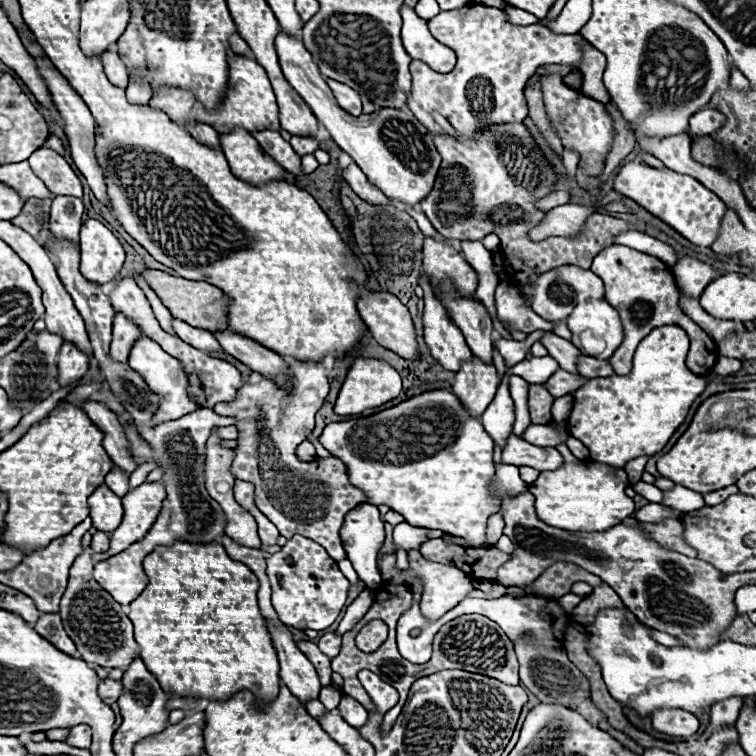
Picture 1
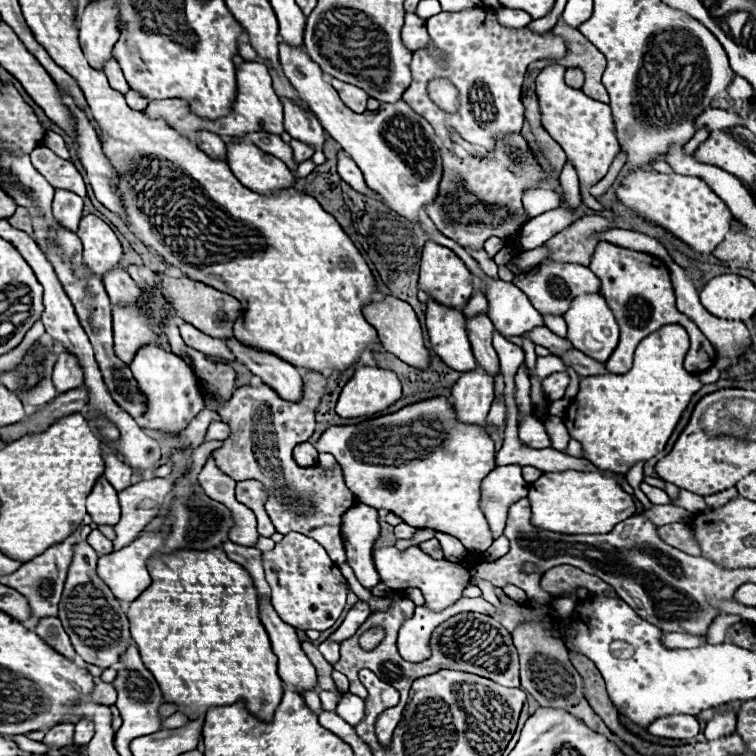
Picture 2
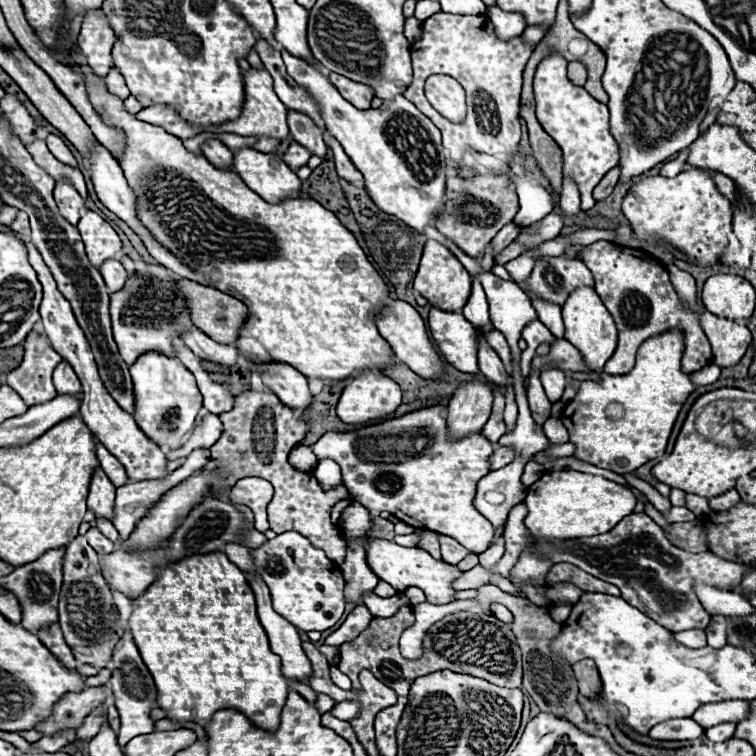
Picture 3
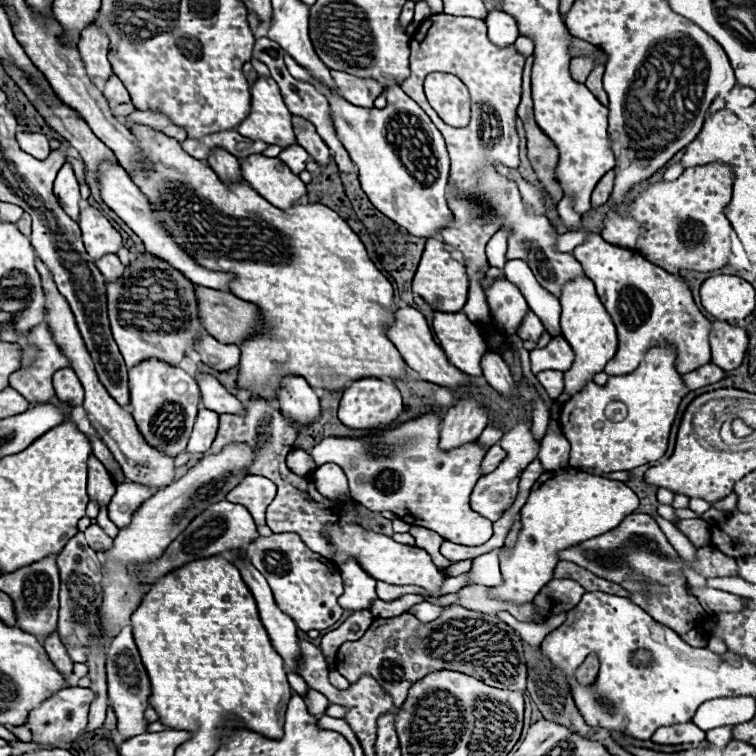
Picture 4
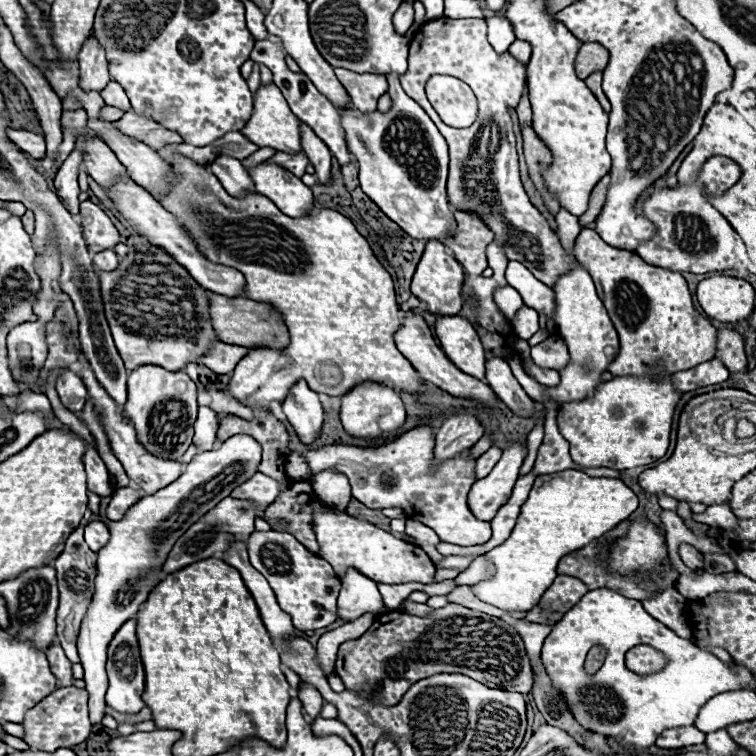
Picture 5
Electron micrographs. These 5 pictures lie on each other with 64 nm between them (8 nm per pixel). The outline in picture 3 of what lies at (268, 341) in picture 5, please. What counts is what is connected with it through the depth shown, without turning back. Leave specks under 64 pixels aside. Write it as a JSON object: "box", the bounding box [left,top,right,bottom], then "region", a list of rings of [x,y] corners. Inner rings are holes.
{"box":[174,280,248,342],"region":[[[178,280],[174,286],[174,292],[180,292],[180,296],[184,296],[186,306],[188,306],[188,314],[194,326],[198,326],[204,334],[208,334],[212,340],[216,342],[236,342],[238,338],[238,330],[244,324],[244,320],[248,318],[248,308],[244,308],[244,304],[216,288],[204,286],[204,284],[196,284],[192,280]]]}

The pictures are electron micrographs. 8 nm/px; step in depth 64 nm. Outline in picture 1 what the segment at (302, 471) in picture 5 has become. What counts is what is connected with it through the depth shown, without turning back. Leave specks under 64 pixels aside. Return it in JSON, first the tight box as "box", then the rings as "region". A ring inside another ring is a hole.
{"box":[296,440,316,462],"region":[[[304,440],[304,442],[296,448],[296,454],[300,456],[300,460],[310,462],[310,460],[314,460],[314,458],[316,458],[316,448],[314,448],[308,440]]]}

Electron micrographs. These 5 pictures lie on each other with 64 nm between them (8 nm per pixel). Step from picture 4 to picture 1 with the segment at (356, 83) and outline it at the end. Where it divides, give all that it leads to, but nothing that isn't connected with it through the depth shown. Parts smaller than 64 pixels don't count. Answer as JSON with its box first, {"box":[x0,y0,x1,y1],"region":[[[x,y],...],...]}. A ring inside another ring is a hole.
{"box":[326,78,362,116],"region":[[[326,78],[326,84],[332,90],[332,94],[336,96],[336,102],[340,104],[340,108],[348,110],[348,114],[352,114],[352,116],[362,114],[362,100],[360,100],[360,94],[356,90],[352,90],[336,80],[330,80],[330,78]]]}

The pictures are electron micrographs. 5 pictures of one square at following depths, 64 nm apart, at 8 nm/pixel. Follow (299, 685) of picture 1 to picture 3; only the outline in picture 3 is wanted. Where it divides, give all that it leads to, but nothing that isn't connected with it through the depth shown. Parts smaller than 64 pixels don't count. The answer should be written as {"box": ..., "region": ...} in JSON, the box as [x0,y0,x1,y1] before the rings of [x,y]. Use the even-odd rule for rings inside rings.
{"box":[250,578,312,684],"region":[[[250,578],[250,586],[256,594],[258,618],[268,632],[272,652],[280,656],[280,662],[282,662],[280,670],[282,670],[284,678],[300,680],[300,682],[308,684],[308,676],[312,676],[312,664],[300,646],[302,640],[298,636],[298,630],[286,618],[282,618],[280,614],[274,612],[272,598],[270,598],[270,592],[264,582]]]}

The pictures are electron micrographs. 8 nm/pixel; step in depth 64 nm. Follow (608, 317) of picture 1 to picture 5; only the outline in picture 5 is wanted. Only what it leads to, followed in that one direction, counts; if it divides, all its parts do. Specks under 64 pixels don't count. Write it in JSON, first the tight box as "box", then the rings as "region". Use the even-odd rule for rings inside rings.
{"box":[506,266,618,408],"region":[[[578,266],[576,270],[572,270],[566,276],[560,276],[560,280],[554,286],[554,292],[556,292],[554,322],[556,322],[556,328],[570,350],[570,362],[566,368],[560,370],[560,384],[556,388],[546,388],[534,380],[530,380],[524,374],[522,365],[519,363],[519,355],[516,353],[506,361],[513,375],[516,376],[516,380],[522,384],[522,388],[528,390],[526,394],[530,398],[534,398],[536,402],[542,402],[542,392],[546,392],[552,400],[556,400],[556,404],[560,408],[560,404],[564,404],[564,402],[584,400],[586,396],[590,396],[594,392],[594,388],[600,384],[600,376],[606,372],[606,364],[610,364],[614,360],[614,356],[618,354],[618,334],[606,314],[606,308],[602,306],[602,302],[596,294],[596,288],[594,288],[590,274],[582,266]]]}

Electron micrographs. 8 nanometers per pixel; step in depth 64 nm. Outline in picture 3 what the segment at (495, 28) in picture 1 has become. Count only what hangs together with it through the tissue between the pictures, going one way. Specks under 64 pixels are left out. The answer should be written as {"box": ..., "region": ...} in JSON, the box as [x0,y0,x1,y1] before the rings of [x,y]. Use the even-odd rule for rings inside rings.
{"box":[404,12,536,176],"region":[[[438,12],[438,14],[434,14],[434,16],[430,16],[424,24],[422,24],[422,30],[424,30],[424,36],[422,36],[422,40],[420,42],[416,42],[414,46],[412,46],[412,68],[414,68],[414,80],[412,80],[412,84],[406,88],[406,92],[404,92],[404,96],[408,98],[408,100],[412,100],[412,104],[416,104],[416,108],[420,108],[420,112],[424,112],[424,116],[428,116],[438,128],[440,128],[440,132],[442,132],[442,144],[444,144],[444,148],[446,148],[446,152],[450,154],[450,158],[452,158],[452,162],[458,166],[458,170],[460,170],[460,174],[462,176],[468,176],[470,174],[470,170],[472,168],[478,168],[478,166],[472,166],[470,164],[470,158],[466,158],[466,154],[468,154],[468,150],[466,150],[466,146],[470,146],[472,150],[480,150],[480,152],[486,152],[486,154],[494,154],[494,156],[502,156],[504,160],[510,160],[512,156],[512,152],[516,150],[516,146],[518,146],[518,142],[520,142],[521,138],[521,125],[520,125],[520,96],[522,91],[522,83],[523,78],[522,74],[524,72],[524,66],[526,66],[526,62],[528,62],[528,58],[532,56],[532,52],[534,52],[534,48],[536,46],[532,46],[532,44],[526,44],[524,40],[522,40],[522,36],[516,36],[516,38],[512,38],[512,40],[500,40],[498,36],[496,36],[496,32],[494,32],[494,24],[490,22],[490,18],[486,16],[486,14],[480,14],[480,16],[470,16],[470,14],[466,14],[466,16],[462,16],[462,14],[444,14],[444,12]],[[432,74],[448,74],[448,76],[452,76],[452,78],[456,78],[462,86],[464,86],[464,90],[466,90],[466,118],[462,120],[462,124],[452,124],[450,120],[444,120],[444,116],[440,116],[440,114],[436,114],[436,110],[430,106],[430,102],[426,100],[426,96],[424,96],[424,80],[428,78],[428,76],[432,76]]]}

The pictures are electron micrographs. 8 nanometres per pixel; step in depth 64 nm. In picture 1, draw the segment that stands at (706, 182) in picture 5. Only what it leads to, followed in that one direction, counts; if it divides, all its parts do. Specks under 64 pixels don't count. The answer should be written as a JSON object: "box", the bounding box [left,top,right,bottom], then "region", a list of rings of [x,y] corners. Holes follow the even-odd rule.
{"box":[614,162,726,246],"region":[[[626,162],[614,176],[614,188],[638,202],[642,208],[670,224],[686,240],[696,246],[712,246],[718,236],[720,222],[726,214],[726,204],[708,188],[704,188],[696,178],[688,174],[678,174],[668,168],[652,168],[644,162]]]}

